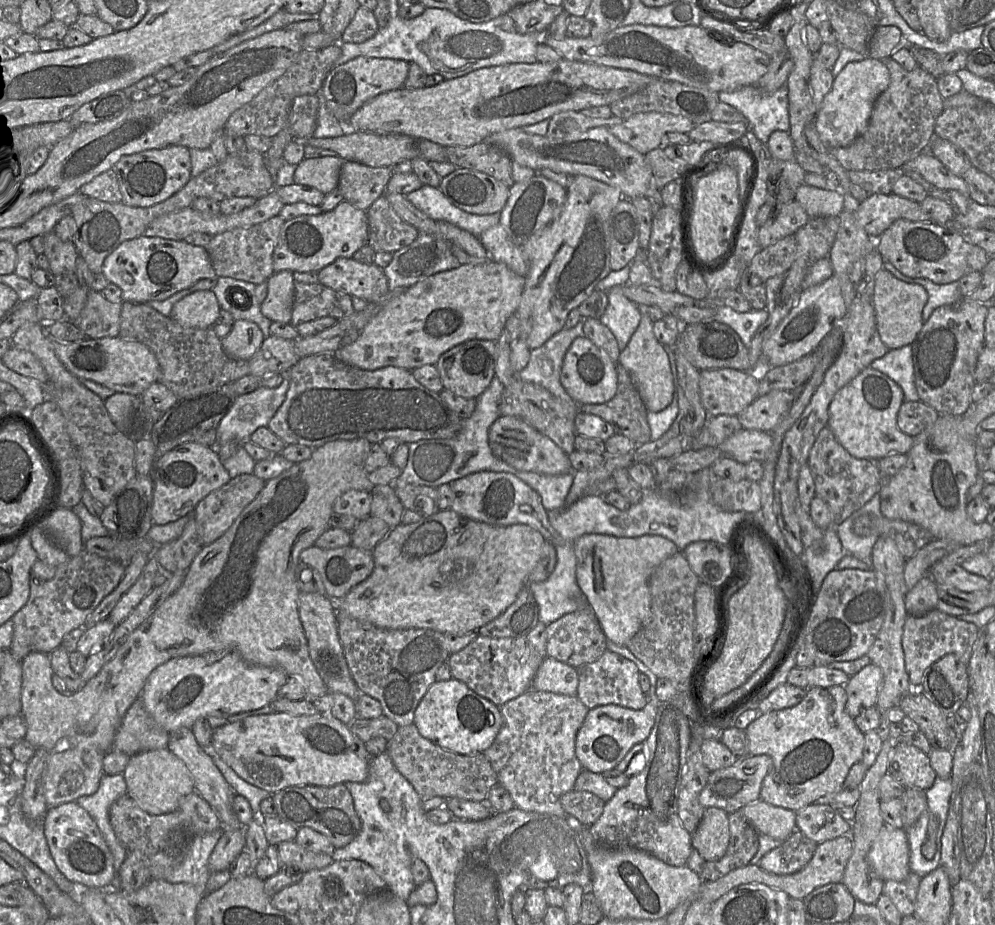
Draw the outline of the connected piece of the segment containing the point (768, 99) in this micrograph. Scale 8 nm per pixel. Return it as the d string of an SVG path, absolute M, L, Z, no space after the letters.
M786 84L772 93L763 92L757 85L744 86L731 92L719 92L718 99L737 109L746 118L748 130L764 145L772 132L789 132Z

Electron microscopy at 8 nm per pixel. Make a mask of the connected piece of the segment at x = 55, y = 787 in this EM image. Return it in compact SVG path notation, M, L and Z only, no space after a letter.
M365 439L356 440L335 440L328 442L321 447L313 450L309 459L293 463L292 467L281 473L279 476L266 481L264 488L258 494L258 496L247 505L241 514L234 521L232 526L216 541L211 544L203 545L198 554L195 556L191 565L185 572L185 577L181 587L168 598L155 613L146 620L140 627L132 632L123 645L118 649L114 657L107 662L96 676L83 683L78 692L69 696L64 696L58 693L52 685L52 676L54 674L49 654L40 652L31 652L23 660L22 663L22 710L26 723L25 742L31 745L34 749L44 748L48 752L48 760L46 765L46 771L44 776L43 792L47 808L53 808L60 804L67 802L75 802L81 796L94 794L100 784L100 780L104 775L103 772L103 759L105 755L111 750L115 735L122 723L122 720L129 710L134 701L140 696L144 684L149 675L161 664L180 657L202 655L211 652L226 652L234 651L238 653L245 661L253 665L260 665L266 667L280 668L288 676L298 677L303 686L306 689L306 700L313 702L316 698L328 693L327 687L318 674L314 664L312 663L307 639L302 627L302 623L299 618L299 590L296 586L296 567L299 561L300 553L315 545L316 540L326 531L330 526L330 518L334 513L334 502L342 494L349 490L360 490L371 493L374 488L374 484L369 480L368 474L364 469L364 462L367 458L371 443Z

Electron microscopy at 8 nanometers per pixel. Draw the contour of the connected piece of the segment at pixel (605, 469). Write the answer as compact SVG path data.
M674 345L676 369L678 375L678 414L670 428L657 440L636 447L627 454L617 457L605 457L604 462L598 467L591 470L573 471L573 483L568 492L565 505L570 506L579 499L583 498L584 490L596 481L605 480L609 478L613 471L618 468L628 469L630 466L636 463L650 464L652 461L658 458L669 458L678 455L692 447L692 441L696 435L703 429L705 423L709 419L706 410L704 409L699 390L699 377L700 370L693 366L684 354L679 351Z

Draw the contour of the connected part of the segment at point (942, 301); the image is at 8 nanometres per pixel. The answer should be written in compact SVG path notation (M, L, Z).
M888 261L883 262L883 268L892 273L897 279L911 284L918 284L925 288L928 293L928 300L922 312L923 322L930 318L936 308L945 305L956 305L963 299L958 281L949 284L937 284L926 278L911 278L902 274Z

